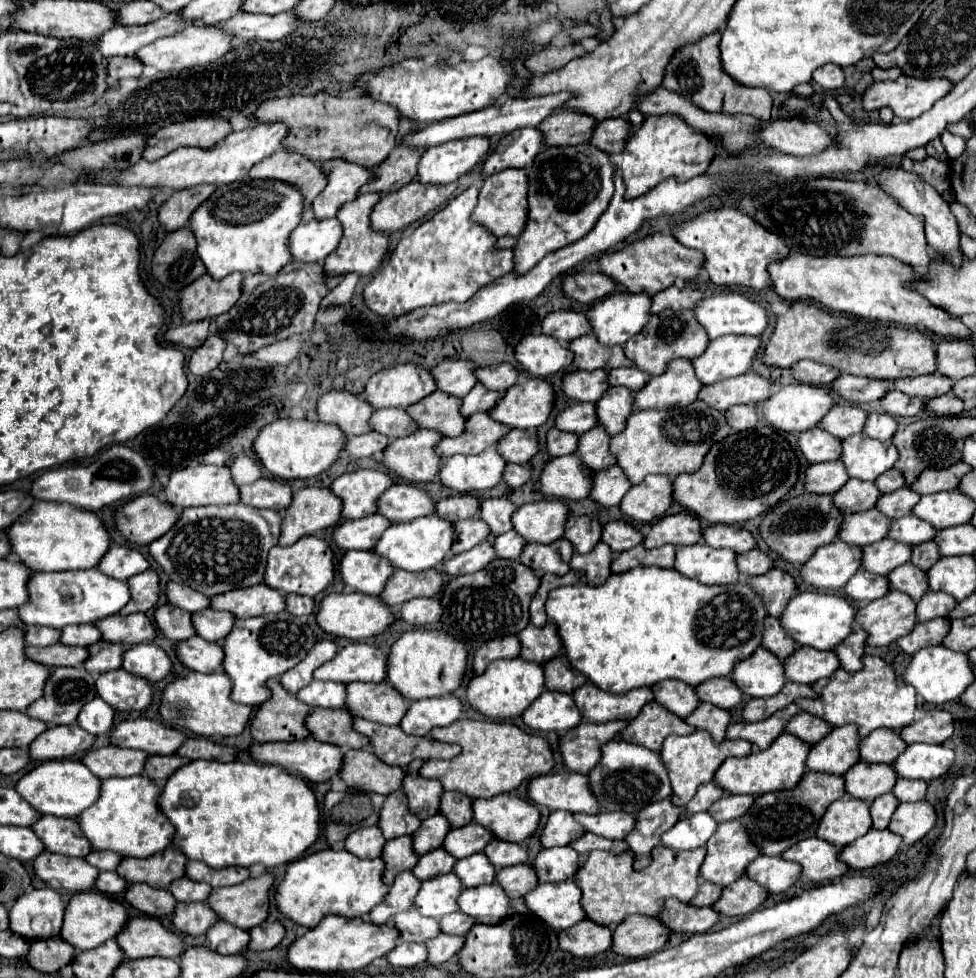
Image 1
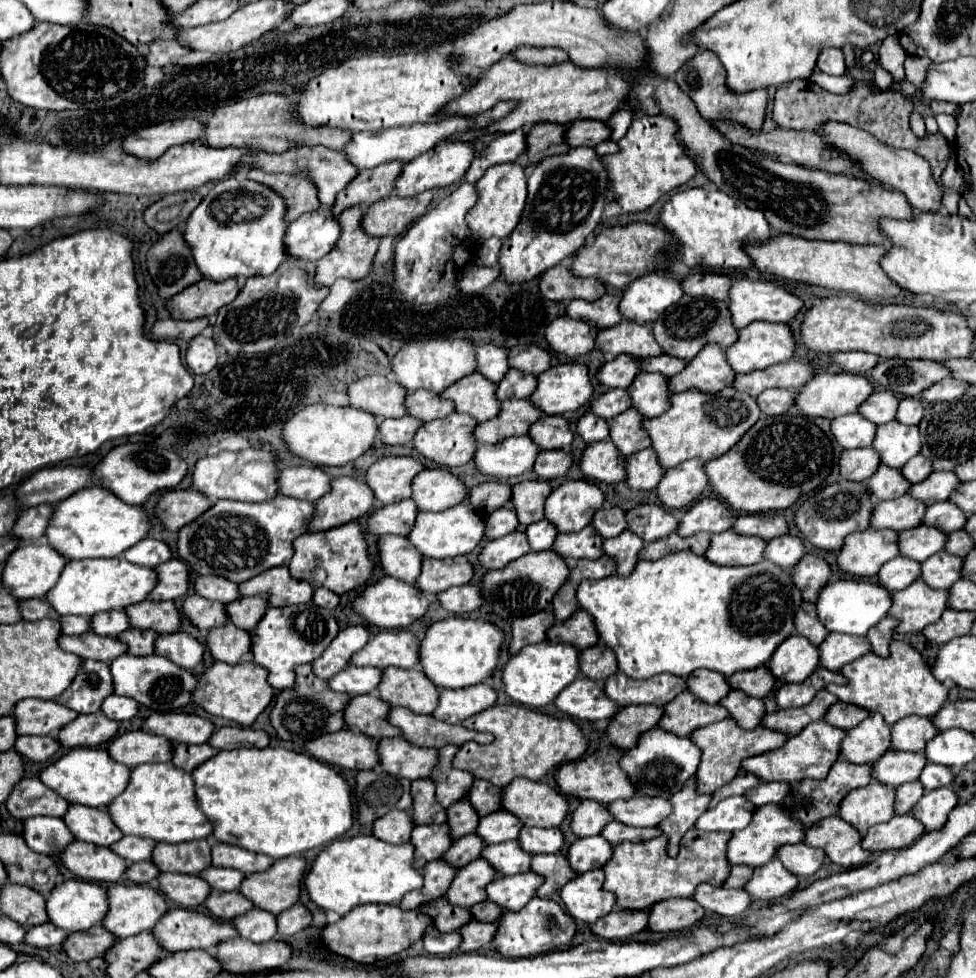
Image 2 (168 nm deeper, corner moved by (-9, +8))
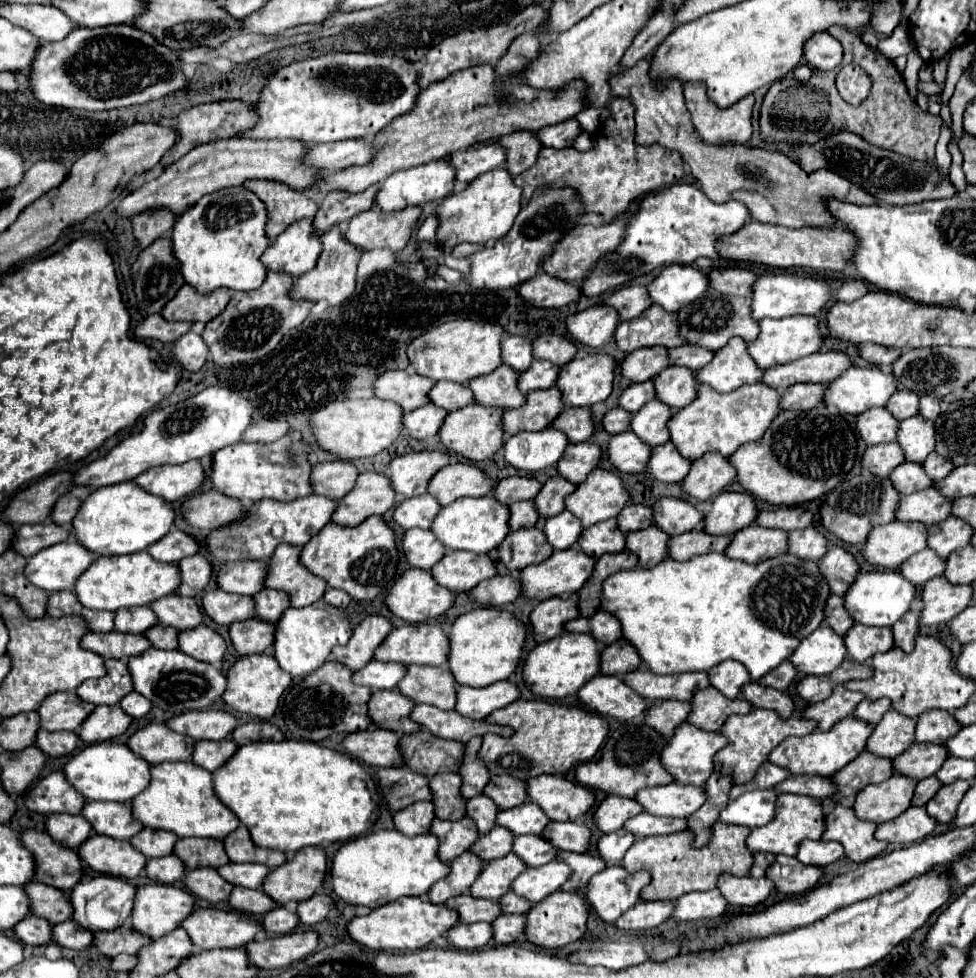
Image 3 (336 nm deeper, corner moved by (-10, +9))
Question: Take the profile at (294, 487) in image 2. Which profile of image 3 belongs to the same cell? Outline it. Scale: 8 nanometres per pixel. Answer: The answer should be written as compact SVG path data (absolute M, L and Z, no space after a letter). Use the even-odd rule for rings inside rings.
M350 461L318 463L312 469L312 487L314 493L338 501L354 489L358 475L360 471Z

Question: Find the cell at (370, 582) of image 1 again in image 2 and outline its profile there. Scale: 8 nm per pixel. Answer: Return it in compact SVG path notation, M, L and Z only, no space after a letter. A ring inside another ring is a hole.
M385 534L377 542L377 556L381 562L381 570L387 576L393 576L401 582L413 584L417 574L421 572L421 554L409 546L403 536Z

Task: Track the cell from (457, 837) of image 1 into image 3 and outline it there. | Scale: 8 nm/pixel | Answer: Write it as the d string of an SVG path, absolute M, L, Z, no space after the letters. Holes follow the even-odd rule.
M526 801L520 807L498 813L498 825L510 829L514 835L528 835L528 833L540 835L548 823L550 819L546 817L546 813L532 801Z

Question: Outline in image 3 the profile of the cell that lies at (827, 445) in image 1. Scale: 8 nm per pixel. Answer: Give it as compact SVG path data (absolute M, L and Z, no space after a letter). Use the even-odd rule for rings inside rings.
M878 407L858 415L856 425L866 445L878 445L878 443L896 441L896 431L900 423L898 419L894 419L894 415L886 407Z

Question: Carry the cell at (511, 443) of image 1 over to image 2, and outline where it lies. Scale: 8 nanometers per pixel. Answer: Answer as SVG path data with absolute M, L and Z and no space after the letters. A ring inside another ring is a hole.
M541 416L529 428L529 436L543 450L569 448L573 440L573 432L569 430L569 424L563 416Z

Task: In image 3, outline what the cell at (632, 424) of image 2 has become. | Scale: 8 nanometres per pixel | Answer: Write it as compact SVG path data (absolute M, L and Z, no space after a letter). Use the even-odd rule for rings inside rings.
M650 401L646 403L634 417L630 423L630 429L634 433L638 433L638 437L646 439L646 443L650 443L652 447L662 445L666 441L670 441L670 433L668 433L668 421L672 419L674 411L672 407L668 407L664 401Z

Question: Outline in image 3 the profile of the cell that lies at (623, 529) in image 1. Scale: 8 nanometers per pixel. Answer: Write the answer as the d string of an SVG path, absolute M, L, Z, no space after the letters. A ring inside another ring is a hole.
M664 497L652 509L656 517L654 525L662 527L662 531L666 531L670 537L696 529L704 521L704 513L696 509L692 503L682 501L682 499Z

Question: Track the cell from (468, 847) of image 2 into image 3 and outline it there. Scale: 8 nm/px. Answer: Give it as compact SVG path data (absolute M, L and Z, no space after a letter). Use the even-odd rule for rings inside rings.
M496 827L490 833L482 835L480 841L470 847L470 851L478 853L478 857L482 857L482 861L486 863L508 855L512 851L512 843L514 843L514 833L504 827Z

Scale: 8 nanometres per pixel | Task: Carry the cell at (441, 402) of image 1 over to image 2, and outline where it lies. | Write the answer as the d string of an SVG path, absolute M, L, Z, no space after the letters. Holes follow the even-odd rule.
M469 374L449 386L441 398L455 404L455 412L469 414L477 422L487 422L499 412L499 402L495 398L497 384L481 378L479 374Z

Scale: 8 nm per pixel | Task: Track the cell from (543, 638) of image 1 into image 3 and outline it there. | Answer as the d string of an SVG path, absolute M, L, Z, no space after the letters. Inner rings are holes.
M600 609L594 617L590 617L590 633L594 633L594 637L598 637L604 645L610 645L622 637L622 627L612 613Z

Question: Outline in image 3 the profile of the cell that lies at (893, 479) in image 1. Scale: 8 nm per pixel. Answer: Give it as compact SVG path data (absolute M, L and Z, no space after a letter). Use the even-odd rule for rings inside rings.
M930 453L930 457L924 461L924 469L934 481L940 481L954 471L954 463L948 461L946 457L940 457L938 453Z

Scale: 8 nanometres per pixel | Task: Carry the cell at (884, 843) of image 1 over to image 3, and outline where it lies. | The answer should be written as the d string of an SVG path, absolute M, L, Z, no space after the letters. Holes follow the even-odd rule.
M910 807L900 817L878 825L876 837L888 843L910 845L928 837L930 833L934 833L934 829L936 829L936 819L930 817L924 807Z

